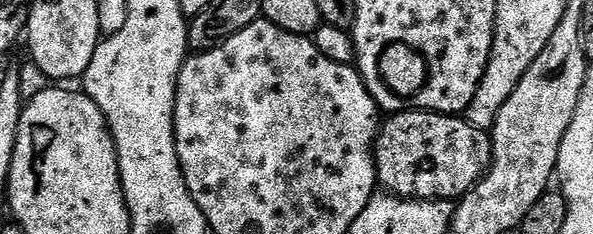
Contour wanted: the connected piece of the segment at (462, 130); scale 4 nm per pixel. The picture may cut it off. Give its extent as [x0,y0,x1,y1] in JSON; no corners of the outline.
[373,110,493,200]

